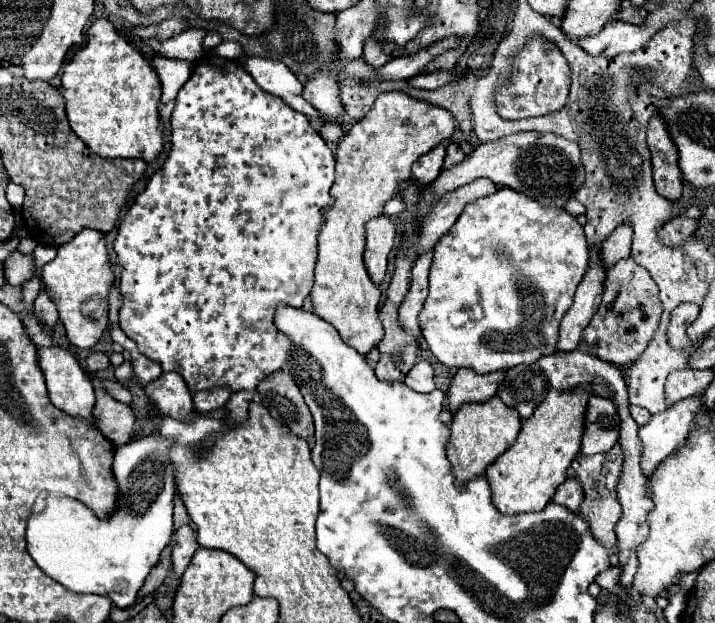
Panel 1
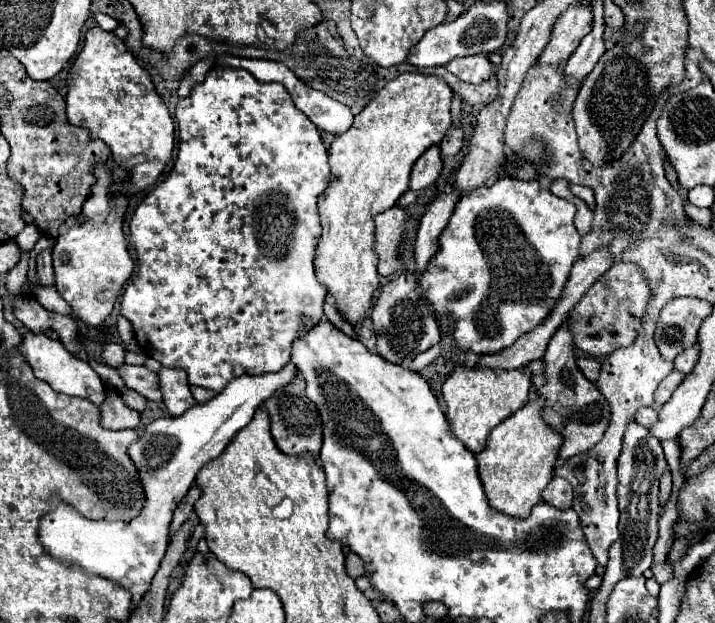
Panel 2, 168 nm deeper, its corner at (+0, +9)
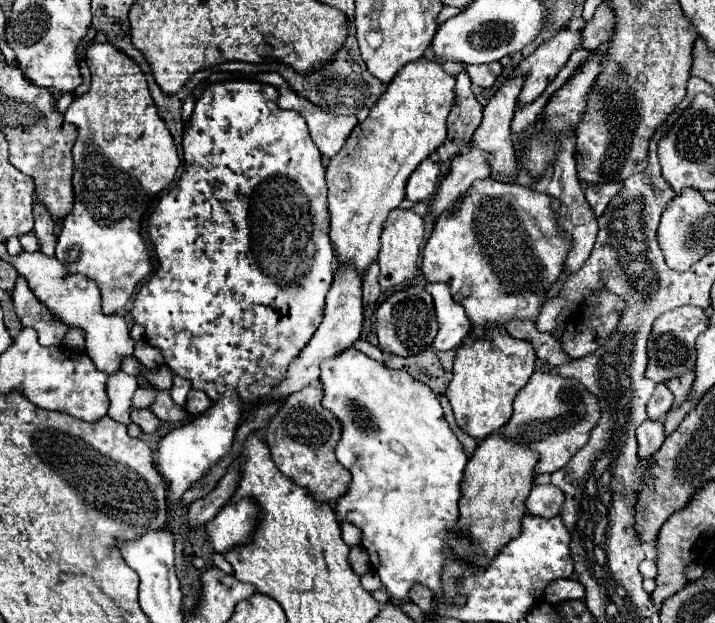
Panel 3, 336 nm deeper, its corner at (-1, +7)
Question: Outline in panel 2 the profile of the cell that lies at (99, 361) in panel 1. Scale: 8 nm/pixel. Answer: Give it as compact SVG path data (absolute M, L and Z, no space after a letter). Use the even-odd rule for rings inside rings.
M108 342L102 350L102 362L116 368L116 366L122 366L124 364L124 346L122 344L112 344Z

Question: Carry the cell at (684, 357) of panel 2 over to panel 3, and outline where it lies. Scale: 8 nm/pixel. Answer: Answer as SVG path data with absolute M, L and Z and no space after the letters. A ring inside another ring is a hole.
M693 370L687 372L687 374L683 374L683 376L679 376L679 378L669 380L667 388L669 388L669 390L673 392L673 396L675 396L675 402L673 402L673 408L671 408L671 410L675 410L677 406L681 406L681 404L687 400L687 396L689 396L689 392L691 392L691 386L693 386L693 380L695 380L695 372L693 372Z

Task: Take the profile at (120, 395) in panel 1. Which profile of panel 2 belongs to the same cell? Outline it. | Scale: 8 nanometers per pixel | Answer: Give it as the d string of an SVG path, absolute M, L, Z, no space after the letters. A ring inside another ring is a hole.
M124 388L124 390L120 392L120 396L124 398L124 402L126 402L130 408L134 408L134 410L138 410L138 412L142 412L144 406L146 406L146 398L144 398L142 394L138 394L136 390Z

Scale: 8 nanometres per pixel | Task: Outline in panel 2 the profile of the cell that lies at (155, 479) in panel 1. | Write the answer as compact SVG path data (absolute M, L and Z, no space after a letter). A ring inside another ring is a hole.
M286 364L276 374L234 378L210 402L196 404L178 418L166 416L150 422L134 446L128 448L128 456L132 456L146 494L144 510L140 510L140 514L130 522L108 522L82 518L74 506L58 502L52 512L40 518L38 540L44 550L66 566L78 566L86 574L118 582L132 594L132 604L136 606L150 588L150 582L166 554L172 512L194 484L198 470L214 460L236 436L236 432L240 432L252 420L256 408L280 386L286 386L294 374L296 366Z

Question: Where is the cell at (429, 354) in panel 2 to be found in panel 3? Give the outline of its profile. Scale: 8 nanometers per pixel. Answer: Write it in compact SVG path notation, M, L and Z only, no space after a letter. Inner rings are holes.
M429 282L425 290L433 296L439 322L439 334L435 336L433 346L437 350L451 350L459 346L463 338L471 334L471 322L465 314L465 308L453 300L449 286L443 282Z

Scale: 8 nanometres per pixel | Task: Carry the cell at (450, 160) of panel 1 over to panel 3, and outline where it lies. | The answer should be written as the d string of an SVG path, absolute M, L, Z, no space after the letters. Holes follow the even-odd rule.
M461 70L455 78L455 102L447 118L447 140L437 148L441 162L451 160L469 146L469 140L483 116L483 106L477 102L471 90L469 74Z

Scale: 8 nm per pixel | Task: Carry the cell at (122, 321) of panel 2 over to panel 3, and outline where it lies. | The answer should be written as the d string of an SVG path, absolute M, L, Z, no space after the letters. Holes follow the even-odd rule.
M165 364L161 365L161 369L158 369L153 373L143 366L141 374L143 374L148 381L150 381L154 386L157 386L159 389L168 391L172 386L173 373Z

